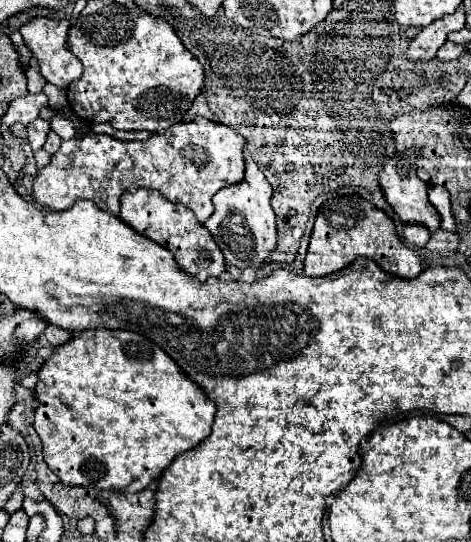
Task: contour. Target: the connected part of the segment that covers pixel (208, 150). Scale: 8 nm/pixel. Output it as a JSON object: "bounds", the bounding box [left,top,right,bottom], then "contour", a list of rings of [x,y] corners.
{"bounds":[32,118,246,224],"contour":[[[196,118],[192,122],[176,124],[168,130],[164,130],[162,134],[152,134],[144,142],[124,142],[124,140],[116,140],[108,134],[88,132],[80,138],[70,138],[70,140],[62,142],[60,150],[52,156],[50,164],[44,166],[36,174],[36,180],[32,186],[32,198],[34,198],[34,202],[38,202],[50,210],[66,210],[76,200],[88,198],[102,210],[118,214],[122,192],[142,186],[142,188],[158,190],[162,196],[166,196],[174,204],[188,206],[196,214],[198,222],[204,224],[214,210],[212,196],[220,188],[236,184],[244,178],[244,158],[242,158],[244,144],[246,144],[246,140],[238,132],[234,132],[232,128],[228,128],[220,122],[212,122],[206,118]]]}

